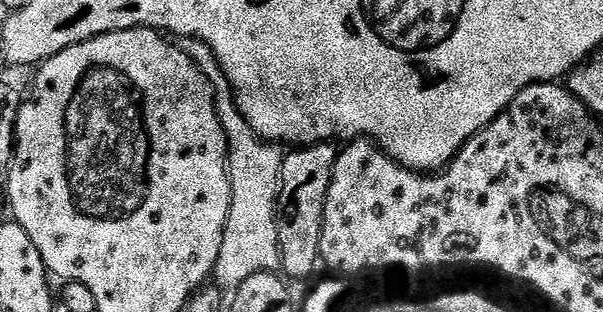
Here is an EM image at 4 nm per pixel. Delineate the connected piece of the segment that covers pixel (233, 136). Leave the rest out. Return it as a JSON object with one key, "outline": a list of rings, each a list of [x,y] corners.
{"outline":[[[211,59],[208,62],[199,61],[197,65],[214,89],[214,105],[222,129],[226,131],[226,144],[230,147],[230,213],[213,279],[219,289],[233,290],[239,288],[252,274],[273,272],[281,265],[278,245],[278,193],[282,187],[284,152],[277,143],[262,139],[255,134],[252,126],[248,126],[234,101],[233,91],[222,73],[220,62]]]}

